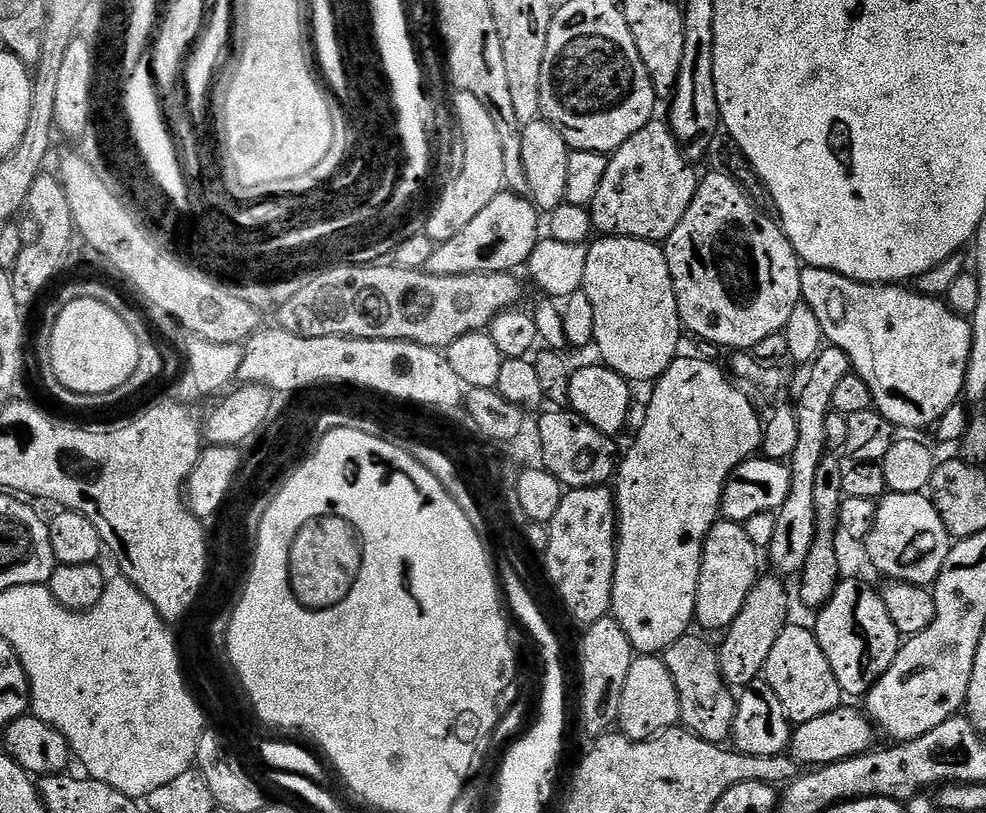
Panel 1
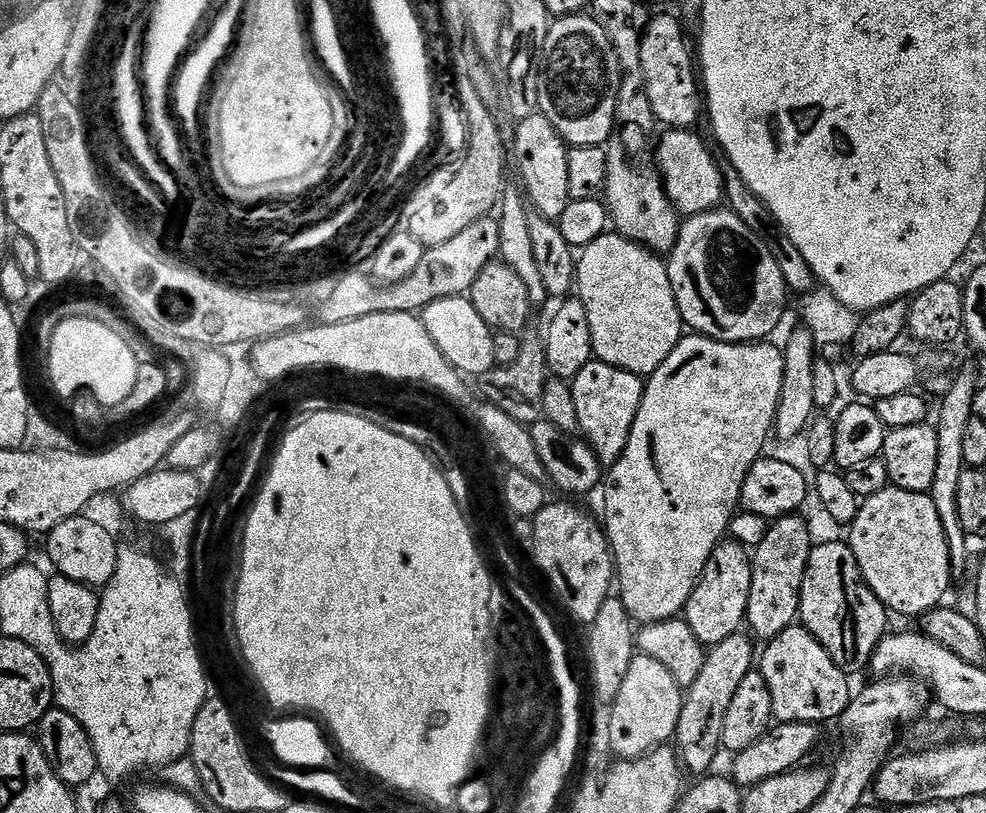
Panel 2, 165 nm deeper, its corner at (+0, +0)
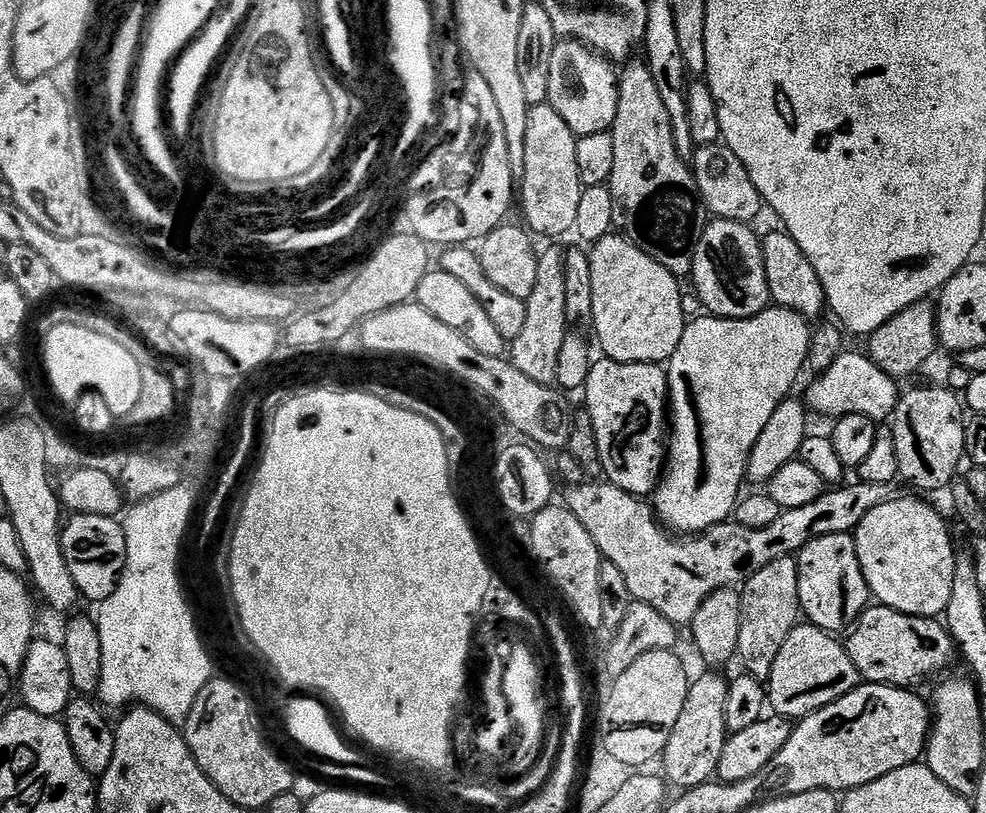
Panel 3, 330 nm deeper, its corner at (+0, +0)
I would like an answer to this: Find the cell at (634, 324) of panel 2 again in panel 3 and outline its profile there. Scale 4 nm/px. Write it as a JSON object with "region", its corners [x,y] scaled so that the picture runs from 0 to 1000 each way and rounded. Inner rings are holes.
{"region":[[[618,288],[601,299],[596,316],[598,343],[602,351],[602,386],[599,407],[604,408],[604,418],[616,442],[632,448],[668,448],[682,442],[696,397],[694,369],[690,365],[691,346],[675,327],[667,327],[659,312],[647,308],[634,290]]]}

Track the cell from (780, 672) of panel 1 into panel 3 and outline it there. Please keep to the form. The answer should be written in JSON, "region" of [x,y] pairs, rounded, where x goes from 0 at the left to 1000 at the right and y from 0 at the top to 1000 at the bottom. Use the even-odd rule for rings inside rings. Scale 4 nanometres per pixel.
{"region":[[[818,765],[808,768],[797,785],[781,834],[777,838],[779,866],[786,879],[796,883],[814,883],[824,876],[842,868],[873,840],[872,827],[866,819],[859,796],[852,792],[843,777],[835,777]]]}

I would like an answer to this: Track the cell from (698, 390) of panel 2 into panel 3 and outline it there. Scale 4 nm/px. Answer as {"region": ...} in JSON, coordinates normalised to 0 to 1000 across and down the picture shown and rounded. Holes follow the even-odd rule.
{"region":[[[781,376],[773,386],[769,386],[765,391],[757,391],[756,394],[737,394],[731,389],[724,389],[721,386],[710,386],[707,394],[699,392],[694,401],[694,410],[692,411],[692,421],[688,421],[688,431],[684,431],[682,442],[676,444],[675,456],[677,460],[677,504],[680,508],[680,540],[675,546],[675,574],[669,587],[668,595],[665,597],[665,603],[663,606],[663,629],[670,645],[676,647],[683,656],[686,657],[705,657],[707,654],[714,654],[717,649],[722,649],[726,645],[735,643],[745,631],[746,629],[746,616],[751,614],[753,609],[753,601],[751,599],[757,595],[757,587],[759,584],[759,569],[762,566],[762,556],[765,554],[766,545],[769,544],[769,539],[772,538],[773,531],[777,528],[777,522],[785,510],[785,504],[788,504],[790,497],[802,488],[805,480],[803,476],[807,472],[807,466],[811,462],[811,456],[815,458],[818,445],[819,445],[819,432],[822,431],[823,416],[825,405],[822,402],[822,394],[815,390],[811,385],[807,385],[803,380],[797,380],[788,376]]]}

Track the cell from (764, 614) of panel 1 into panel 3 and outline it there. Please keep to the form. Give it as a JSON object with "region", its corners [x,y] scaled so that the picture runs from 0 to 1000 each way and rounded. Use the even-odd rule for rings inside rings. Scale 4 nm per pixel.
{"region":[[[710,831],[701,838],[696,854],[696,868],[680,898],[671,931],[676,963],[687,964],[687,970],[697,972],[717,964],[727,953],[726,943],[732,932],[734,914],[740,904],[736,893],[736,854],[739,838],[730,831]]]}

